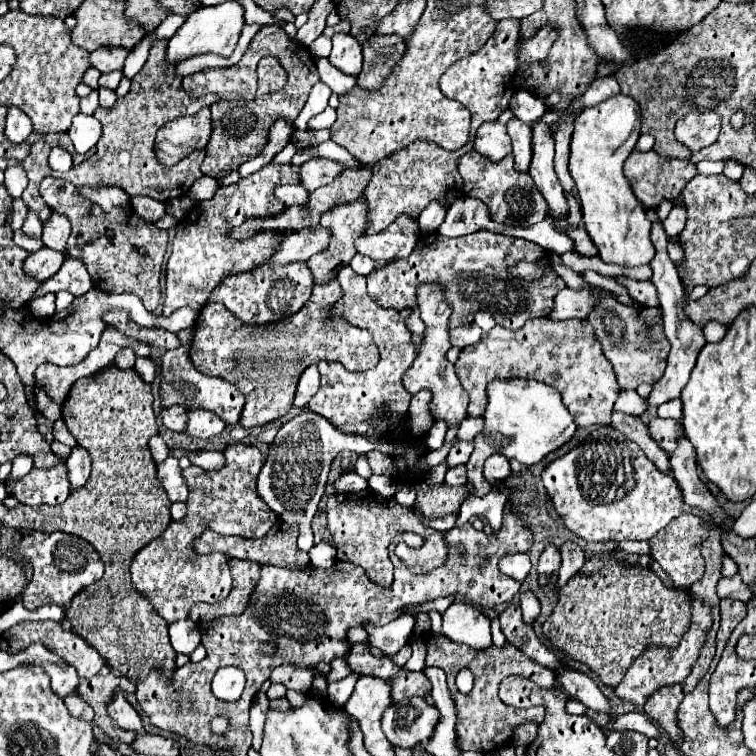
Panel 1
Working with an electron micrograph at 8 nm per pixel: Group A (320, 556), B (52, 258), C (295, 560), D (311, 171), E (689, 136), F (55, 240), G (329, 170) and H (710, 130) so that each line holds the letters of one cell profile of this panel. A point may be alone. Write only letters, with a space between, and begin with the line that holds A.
A
B
C
D G
E H
F

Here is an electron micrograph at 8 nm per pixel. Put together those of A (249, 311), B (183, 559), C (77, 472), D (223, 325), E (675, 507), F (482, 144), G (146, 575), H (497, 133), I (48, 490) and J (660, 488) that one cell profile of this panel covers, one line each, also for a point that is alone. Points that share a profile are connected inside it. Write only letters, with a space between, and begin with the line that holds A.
A
B G
C
D
E J
F H
I

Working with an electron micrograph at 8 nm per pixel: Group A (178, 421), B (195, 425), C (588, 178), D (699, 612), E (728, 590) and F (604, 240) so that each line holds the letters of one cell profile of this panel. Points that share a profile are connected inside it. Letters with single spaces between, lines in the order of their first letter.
A
B
C F
D
E

